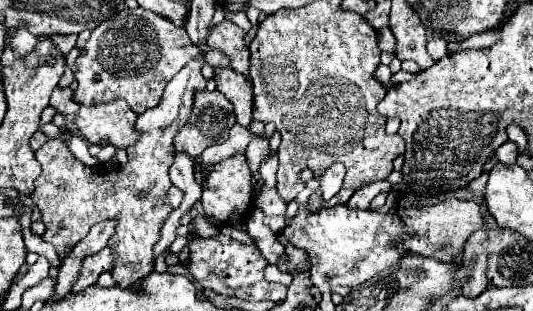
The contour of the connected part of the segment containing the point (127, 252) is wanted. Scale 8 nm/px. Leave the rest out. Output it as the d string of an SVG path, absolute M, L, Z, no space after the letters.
M201 58L189 60L167 84L159 106L137 116L137 134L141 134L141 138L129 146L127 164L117 164L111 172L93 170L79 162L67 144L57 138L49 138L35 152L43 172L35 180L35 190L29 198L41 210L47 228L41 240L53 244L59 258L63 258L65 252L91 230L93 224L115 220L115 234L107 242L107 246L113 250L111 274L115 284L133 290L137 280L153 270L153 246L159 240L165 218L173 210L167 198L167 192L173 186L167 174L173 162L173 138L191 114L193 94L203 90L207 84L201 76L201 66Z

